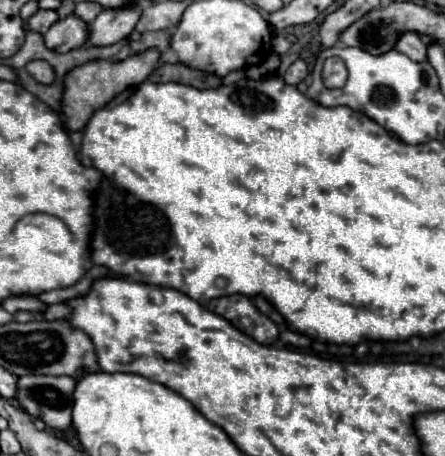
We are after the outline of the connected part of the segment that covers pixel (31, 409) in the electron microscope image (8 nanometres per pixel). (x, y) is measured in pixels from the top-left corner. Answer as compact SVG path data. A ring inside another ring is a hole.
M22 376L18 378L16 400L30 416L36 416L38 410L38 416L46 422L46 426L56 430L68 430L72 426L70 410L74 406L74 386L76 378L70 376Z

